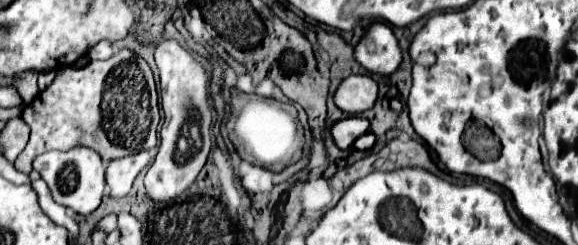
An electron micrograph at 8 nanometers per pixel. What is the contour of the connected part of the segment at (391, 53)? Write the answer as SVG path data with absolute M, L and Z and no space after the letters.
M372 24L354 52L366 70L380 76L390 76L402 64L400 44L386 24Z

